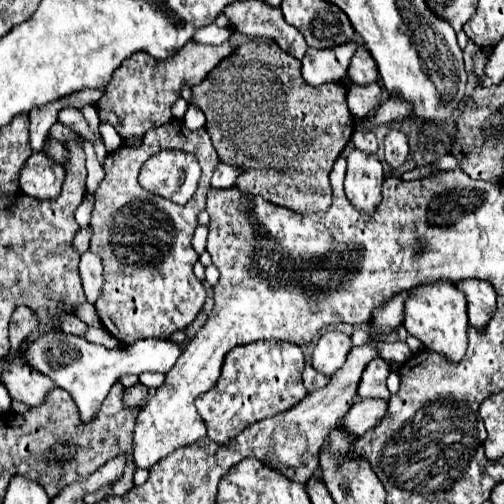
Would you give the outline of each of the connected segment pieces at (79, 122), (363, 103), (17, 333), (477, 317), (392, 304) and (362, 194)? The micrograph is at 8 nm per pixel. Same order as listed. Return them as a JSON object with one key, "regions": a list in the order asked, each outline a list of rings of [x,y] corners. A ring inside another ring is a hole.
{"regions":[[[[63,108],[63,110],[59,112],[59,116],[57,116],[57,122],[65,124],[65,126],[73,126],[77,132],[81,132],[83,136],[89,136],[89,140],[91,140],[91,142],[95,142],[93,132],[89,130],[89,126],[87,126],[85,118],[81,116],[81,112],[79,112],[77,108]]],[[[353,84],[347,92],[347,104],[349,112],[353,114],[355,120],[365,118],[377,104],[381,102],[381,88],[379,84],[367,84],[367,86],[357,86]]],[[[19,306],[13,316],[11,316],[11,324],[9,324],[9,342],[13,350],[19,350],[21,342],[37,330],[37,314],[31,312],[27,306]]],[[[469,278],[457,282],[457,288],[461,288],[467,296],[471,326],[475,326],[477,330],[485,328],[497,310],[497,294],[493,286],[487,284],[487,280]]],[[[409,292],[395,296],[393,300],[389,300],[389,304],[385,304],[385,308],[379,308],[377,312],[373,312],[373,326],[379,332],[389,332],[393,328],[397,328],[403,322],[403,302],[405,296],[409,296]]],[[[353,150],[347,158],[345,194],[357,212],[373,216],[381,204],[383,166],[377,156],[365,156],[365,152]]]]}

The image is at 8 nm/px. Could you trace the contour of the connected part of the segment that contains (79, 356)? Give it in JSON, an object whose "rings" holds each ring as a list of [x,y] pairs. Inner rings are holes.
{"rings":[[[45,332],[37,340],[27,344],[25,350],[25,364],[39,370],[41,374],[49,376],[59,388],[67,390],[73,400],[77,402],[77,408],[81,412],[83,420],[91,420],[97,410],[101,408],[105,396],[109,394],[109,388],[125,374],[141,374],[141,372],[169,372],[177,358],[181,356],[181,346],[173,344],[169,340],[139,340],[131,346],[117,346],[117,348],[105,348],[101,344],[87,342],[81,336],[67,334],[67,332]]]}

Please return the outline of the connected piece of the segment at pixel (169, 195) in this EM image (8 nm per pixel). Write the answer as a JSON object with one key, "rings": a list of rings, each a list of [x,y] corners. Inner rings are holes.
{"rings":[[[161,150],[143,164],[139,184],[175,204],[185,204],[191,198],[191,180],[197,178],[197,170],[201,176],[201,168],[193,154],[181,150]],[[181,172],[185,172],[183,182],[179,182]]]}

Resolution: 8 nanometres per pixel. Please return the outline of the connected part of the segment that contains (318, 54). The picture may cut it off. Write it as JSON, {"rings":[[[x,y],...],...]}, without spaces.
{"rings":[[[343,44],[337,48],[307,48],[303,56],[303,80],[311,86],[321,86],[327,82],[341,82],[347,74],[351,56],[355,54],[355,44]]]}

